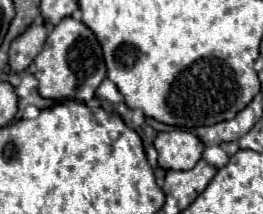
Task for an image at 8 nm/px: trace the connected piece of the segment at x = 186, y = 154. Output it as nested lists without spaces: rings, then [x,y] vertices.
[[[183,129],[163,131],[155,139],[159,167],[163,169],[193,169],[203,155],[203,141]]]

